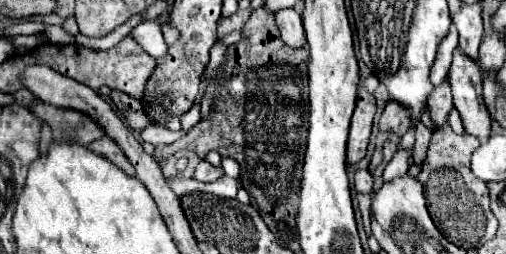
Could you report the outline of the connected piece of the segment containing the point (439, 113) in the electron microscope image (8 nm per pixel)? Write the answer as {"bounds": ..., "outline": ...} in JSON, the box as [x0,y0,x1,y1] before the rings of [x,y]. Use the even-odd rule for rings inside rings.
{"bounds":[428,81,454,131],"outline":[[[444,81],[440,87],[436,87],[436,91],[430,93],[430,99],[428,99],[428,113],[432,117],[434,131],[440,131],[444,125],[448,125],[448,115],[452,109],[454,109],[454,103],[452,103],[450,87]]]}

